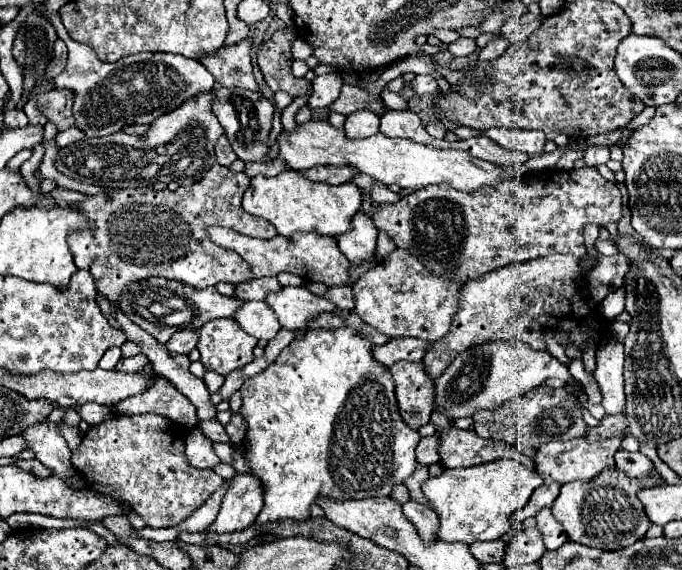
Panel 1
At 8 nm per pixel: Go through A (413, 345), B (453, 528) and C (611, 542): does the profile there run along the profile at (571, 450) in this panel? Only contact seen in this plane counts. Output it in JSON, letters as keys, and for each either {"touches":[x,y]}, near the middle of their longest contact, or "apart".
{"A":"apart","B":{"touches":[540,476]},"C":{"touches":[592,479]}}

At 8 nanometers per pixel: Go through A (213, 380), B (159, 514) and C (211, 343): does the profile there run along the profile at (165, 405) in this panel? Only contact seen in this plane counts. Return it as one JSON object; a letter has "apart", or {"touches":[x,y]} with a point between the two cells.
{"A":"apart","B":{"touches":[154,414]},"C":"apart"}

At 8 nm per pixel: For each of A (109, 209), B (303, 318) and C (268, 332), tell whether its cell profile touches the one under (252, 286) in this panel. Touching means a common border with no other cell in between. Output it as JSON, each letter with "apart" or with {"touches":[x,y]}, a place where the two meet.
{"A":{"touches":[244,281]},"B":{"touches":[273,292]},"C":{"touches":[254,300]}}

